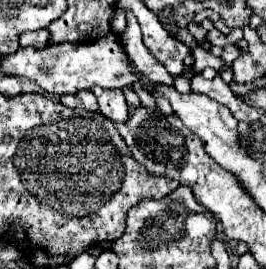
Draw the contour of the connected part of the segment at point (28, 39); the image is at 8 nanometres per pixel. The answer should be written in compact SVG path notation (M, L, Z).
M46 29L40 31L26 31L20 35L20 47L34 47L42 49L46 47L46 39L50 39L50 33Z

